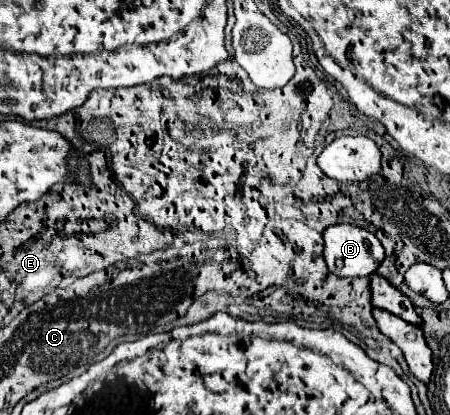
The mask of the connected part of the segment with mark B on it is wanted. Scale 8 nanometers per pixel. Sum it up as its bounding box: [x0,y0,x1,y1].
[323,224,385,278]

